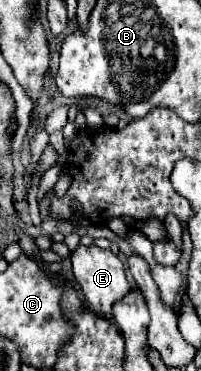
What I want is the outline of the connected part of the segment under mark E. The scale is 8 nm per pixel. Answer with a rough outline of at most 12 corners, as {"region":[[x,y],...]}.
{"region":[[79,244],[75,282],[93,314],[111,320],[131,290],[111,250]]}

